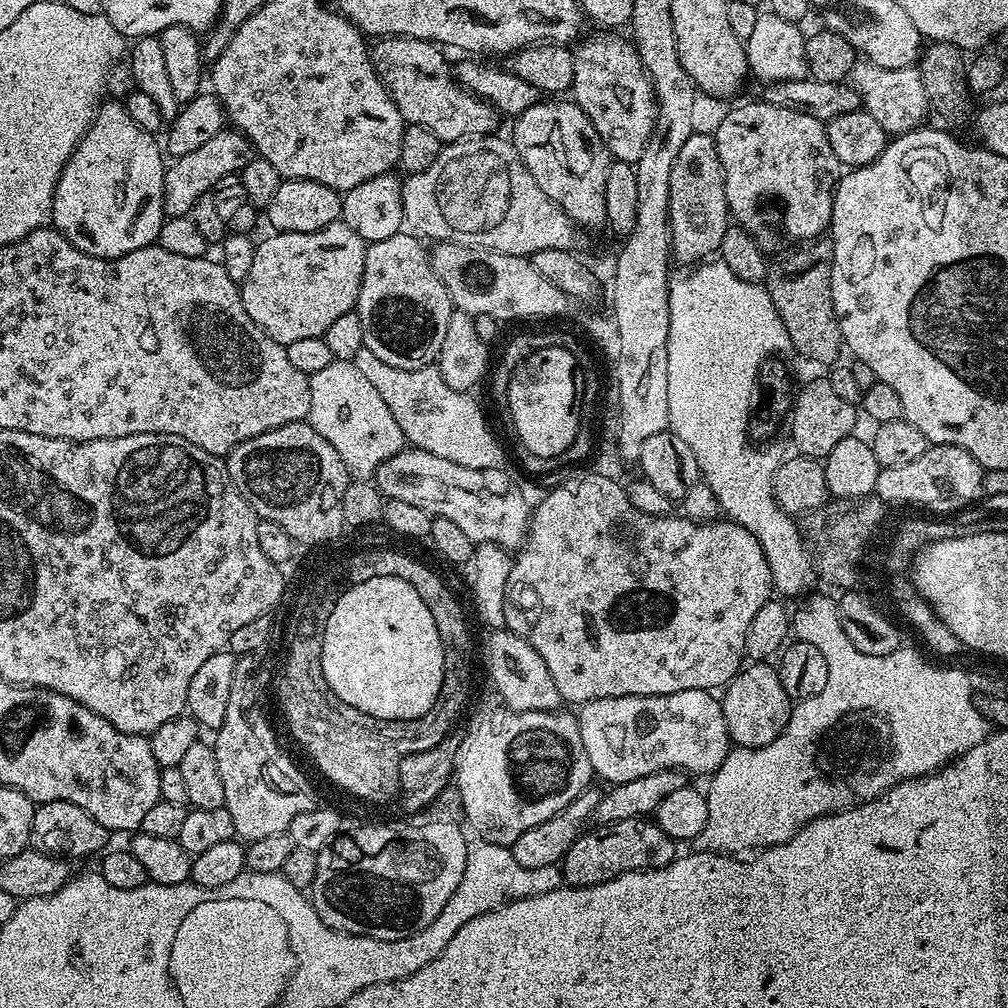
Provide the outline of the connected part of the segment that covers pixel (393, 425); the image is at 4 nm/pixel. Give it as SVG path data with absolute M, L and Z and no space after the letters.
M333 359L330 366L318 370L308 381L310 410L306 422L338 450L338 458L342 458L353 477L375 477L376 467L383 460L404 451L406 441L398 422L394 422L394 414L390 414L386 402L382 402L378 390L358 371L356 363Z

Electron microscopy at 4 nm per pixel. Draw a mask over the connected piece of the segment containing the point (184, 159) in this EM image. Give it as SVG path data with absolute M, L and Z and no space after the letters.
M225 130L214 134L191 154L175 157L164 170L164 214L169 216L187 216L198 198L213 191L215 184L223 182L227 176L235 177L254 158L252 143L235 130Z

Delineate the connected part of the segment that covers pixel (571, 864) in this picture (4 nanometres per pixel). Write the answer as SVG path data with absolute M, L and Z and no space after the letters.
M626 818L609 824L596 824L581 832L579 838L566 850L562 861L562 880L565 885L573 888L588 888L591 884L601 884L615 876L621 876L624 871L642 872L646 868L661 868L678 855L678 844L656 825L652 818Z

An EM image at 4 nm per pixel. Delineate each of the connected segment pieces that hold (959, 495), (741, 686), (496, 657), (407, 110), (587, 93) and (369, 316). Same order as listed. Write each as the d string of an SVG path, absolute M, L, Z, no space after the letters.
M934 444L918 454L914 462L906 462L906 466L881 468L875 494L888 506L917 504L920 508L941 508L944 511L941 513L948 514L951 508L956 510L971 505L971 500L981 499L985 471L973 456L962 450L962 446Z
M748 662L737 672L722 692L724 717L728 723L728 738L733 745L742 748L761 748L786 726L794 707L794 700L782 686L777 669L768 662Z
M507 628L493 629L488 635L484 646L486 670L501 703L516 712L555 711L562 701L542 656L525 639Z
M386 36L377 39L371 45L370 55L374 70L380 75L380 80L387 88L389 95L392 96L402 118L408 124L426 126L426 130L438 134L442 142L459 142L473 136L487 136L495 133L497 131L496 120L498 121L496 109L456 83L450 71L450 64L448 68L443 54L439 51L443 52L431 40L419 40L413 36Z
M620 34L600 35L604 36L592 36L589 40L584 38L575 45L572 53L574 78L570 96L586 114L586 118L590 118L594 130L598 130L613 157L635 164L638 158L642 158L642 150L646 150L646 142L656 125L656 95L652 93L652 81L644 71L644 64L636 52L635 43L628 38L623 40Z
M407 235L365 247L362 286L354 310L362 318L362 338L370 354L389 366L418 370L437 363L454 305L446 286L434 274L429 249L424 249L415 235Z

